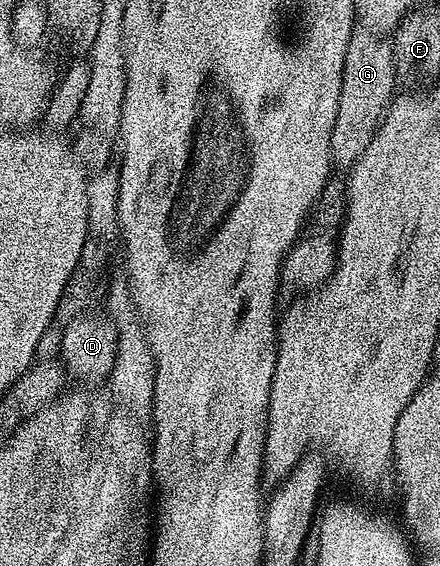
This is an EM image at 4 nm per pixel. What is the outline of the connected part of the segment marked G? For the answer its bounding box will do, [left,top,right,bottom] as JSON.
[331,27,397,169]

